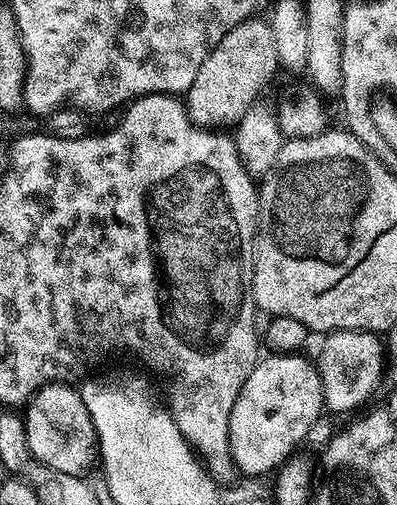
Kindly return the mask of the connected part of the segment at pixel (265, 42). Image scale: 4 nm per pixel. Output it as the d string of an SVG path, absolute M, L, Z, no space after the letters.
M247 19L241 21L220 43L211 48L210 54L200 63L200 71L196 71L196 79L192 79L192 87L184 94L186 114L200 129L225 130L238 124L238 120L259 100L262 88L274 77L274 72L279 72L280 66L276 59L276 47L272 44L272 31L269 20L254 21Z

